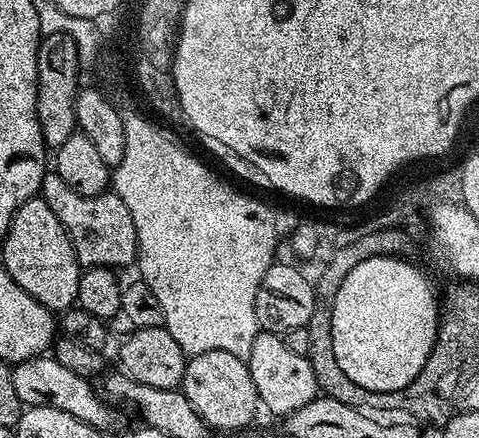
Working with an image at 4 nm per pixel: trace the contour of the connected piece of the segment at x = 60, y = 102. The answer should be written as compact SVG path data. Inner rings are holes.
M54 33L43 36L38 43L38 122L47 146L57 151L78 129L76 119L76 99L80 58L72 35Z

